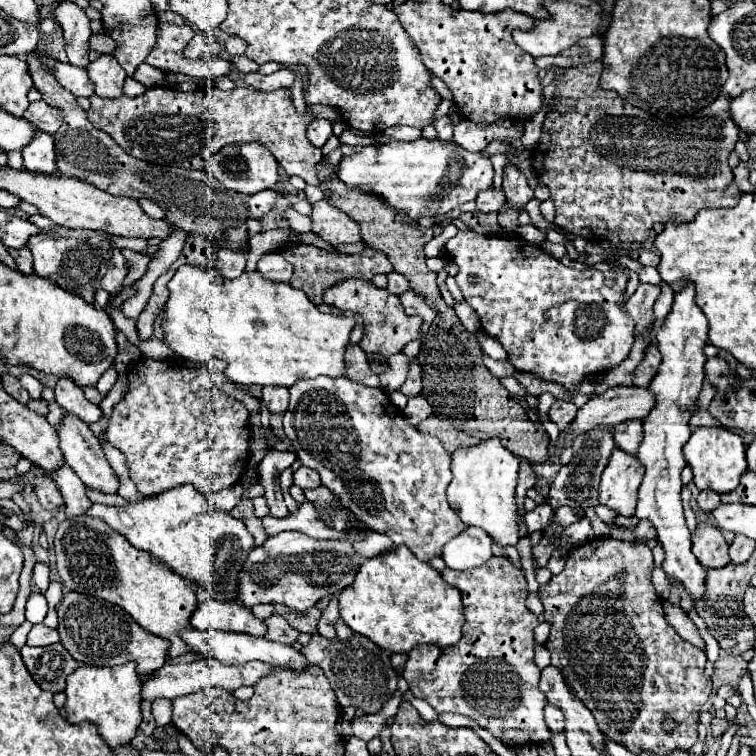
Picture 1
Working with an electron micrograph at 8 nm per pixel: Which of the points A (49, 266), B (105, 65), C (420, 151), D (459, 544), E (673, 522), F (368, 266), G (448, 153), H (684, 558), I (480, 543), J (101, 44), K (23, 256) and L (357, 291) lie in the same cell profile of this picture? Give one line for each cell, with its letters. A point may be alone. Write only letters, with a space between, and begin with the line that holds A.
A
B
C G
D I
E H
F
J
K
L

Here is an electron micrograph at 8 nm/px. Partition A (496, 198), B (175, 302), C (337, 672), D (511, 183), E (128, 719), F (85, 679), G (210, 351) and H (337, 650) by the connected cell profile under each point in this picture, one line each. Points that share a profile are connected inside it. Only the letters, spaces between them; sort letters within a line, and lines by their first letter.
A
B G
C H
D
E F

